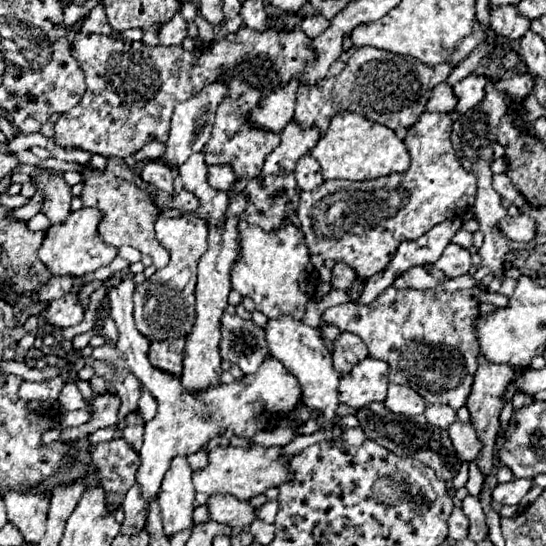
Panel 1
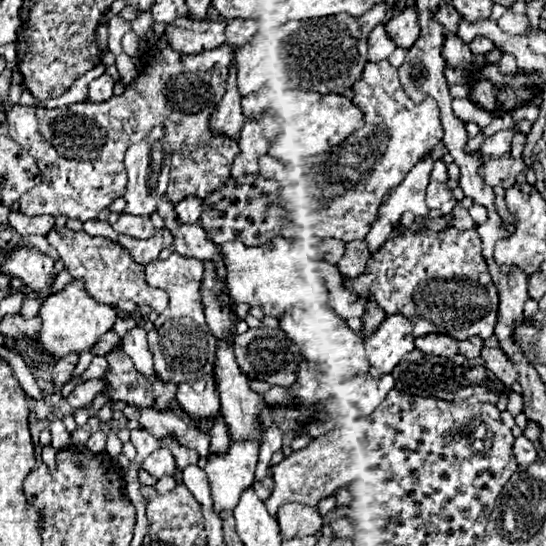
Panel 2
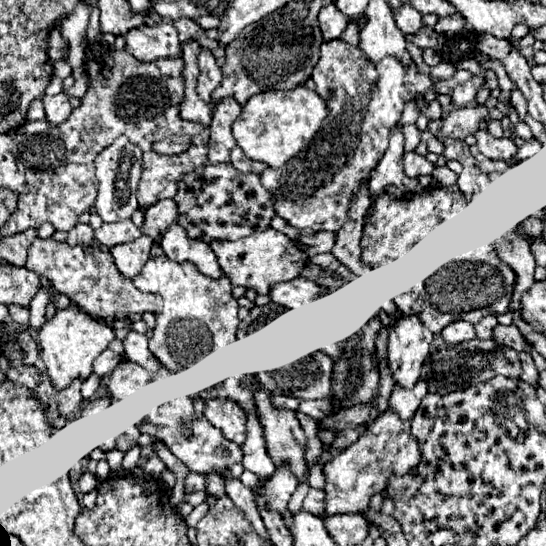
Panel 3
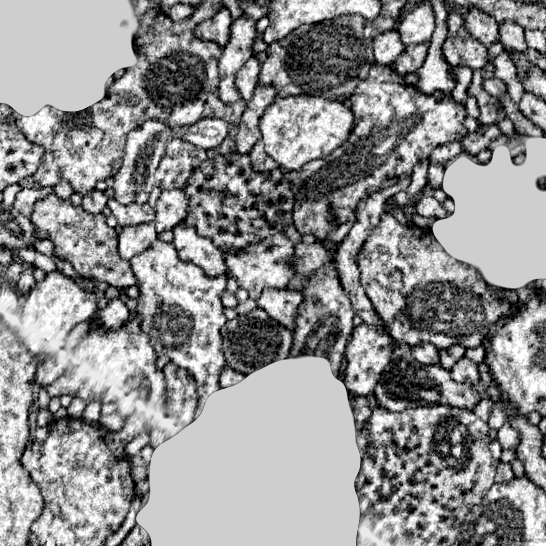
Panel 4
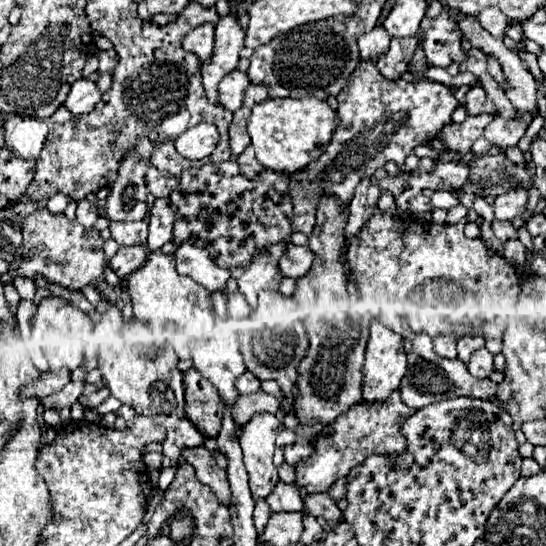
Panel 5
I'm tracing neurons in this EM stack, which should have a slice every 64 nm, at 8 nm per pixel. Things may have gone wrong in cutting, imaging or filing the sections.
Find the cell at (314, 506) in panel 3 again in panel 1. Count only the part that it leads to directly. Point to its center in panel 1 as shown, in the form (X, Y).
(198, 460)

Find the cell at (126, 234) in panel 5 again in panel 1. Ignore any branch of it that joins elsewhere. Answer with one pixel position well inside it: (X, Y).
(155, 174)

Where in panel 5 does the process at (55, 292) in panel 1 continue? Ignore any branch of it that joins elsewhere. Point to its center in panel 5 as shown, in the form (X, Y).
(51, 382)

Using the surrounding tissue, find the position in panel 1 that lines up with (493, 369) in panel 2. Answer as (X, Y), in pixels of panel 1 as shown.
(451, 439)

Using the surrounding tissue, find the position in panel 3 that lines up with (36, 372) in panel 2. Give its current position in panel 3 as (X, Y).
(48, 396)

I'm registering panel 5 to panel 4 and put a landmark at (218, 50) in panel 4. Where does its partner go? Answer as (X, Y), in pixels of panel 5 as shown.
(204, 58)

